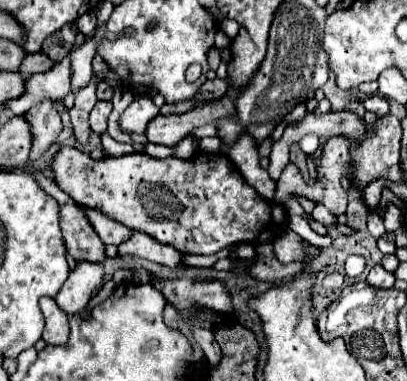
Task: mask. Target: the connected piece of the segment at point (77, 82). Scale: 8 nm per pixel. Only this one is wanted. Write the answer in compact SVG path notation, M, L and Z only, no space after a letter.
M101 27L93 39L87 39L87 41L85 41L77 51L73 51L71 57L69 57L69 59L71 59L71 87L73 87L73 89L71 89L71 93L67 93L67 97L63 99L63 103L65 103L67 109L73 107L73 93L75 93L77 89L87 87L87 83L89 83L91 77L93 77L91 59L93 59L93 55L95 55L95 43L97 43L97 39L99 39L101 35L103 35L103 37L107 35L105 27Z

